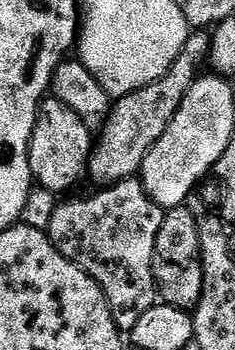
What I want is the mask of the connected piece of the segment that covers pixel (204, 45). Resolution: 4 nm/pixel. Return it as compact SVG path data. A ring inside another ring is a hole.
M195 31L188 36L183 53L173 63L173 67L160 81L149 83L149 87L141 87L136 93L130 93L118 98L112 104L111 114L102 129L98 130L97 140L91 151L89 166L90 180L96 181L96 186L115 185L118 181L134 178L143 168L145 155L161 139L165 127L177 115L177 107L181 107L181 99L189 95L189 87L201 76L199 69L210 58L212 34L207 31Z

